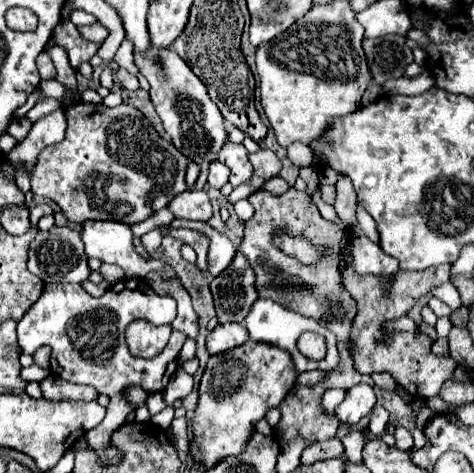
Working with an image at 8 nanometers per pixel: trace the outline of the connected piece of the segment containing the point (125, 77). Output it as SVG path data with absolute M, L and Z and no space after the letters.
M120 69L118 73L116 73L116 77L118 77L118 81L124 85L124 89L128 89L128 91L136 91L140 85L138 85L138 77L136 75L132 75L130 71L126 71L126 69Z

